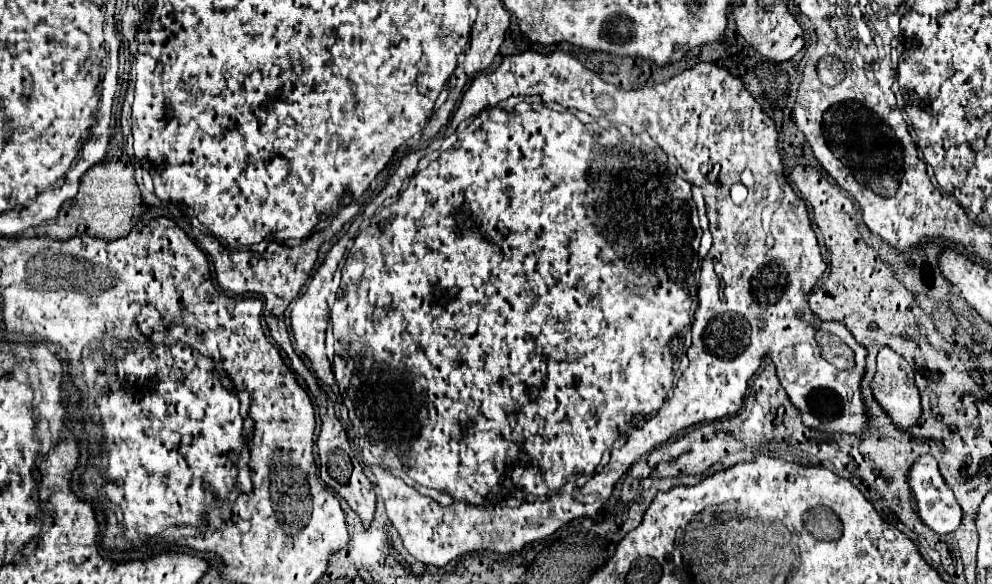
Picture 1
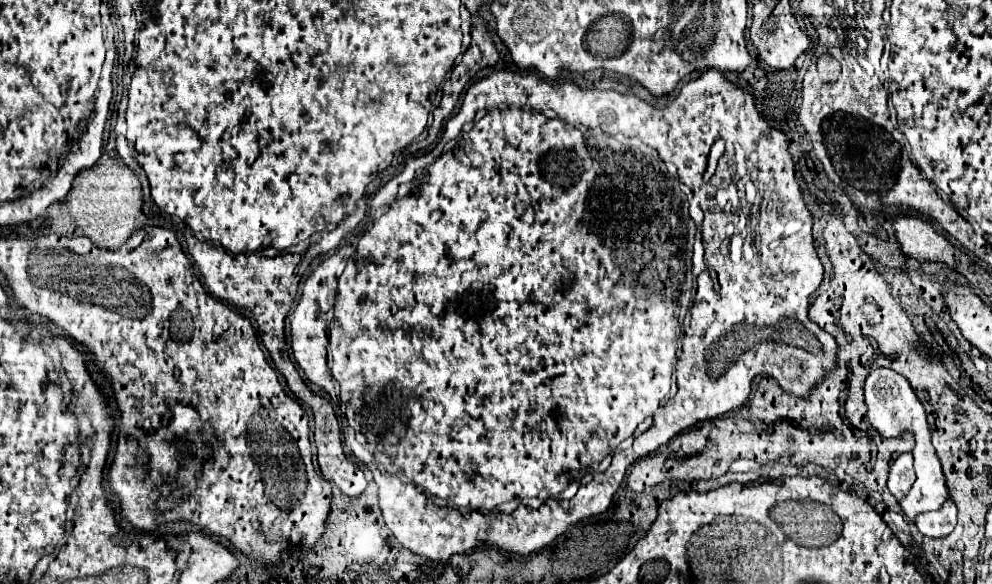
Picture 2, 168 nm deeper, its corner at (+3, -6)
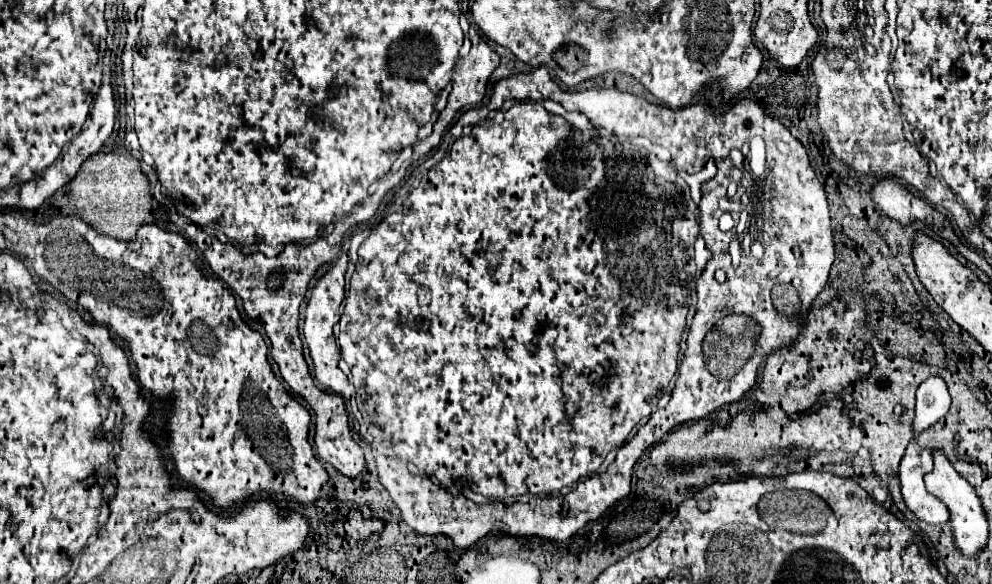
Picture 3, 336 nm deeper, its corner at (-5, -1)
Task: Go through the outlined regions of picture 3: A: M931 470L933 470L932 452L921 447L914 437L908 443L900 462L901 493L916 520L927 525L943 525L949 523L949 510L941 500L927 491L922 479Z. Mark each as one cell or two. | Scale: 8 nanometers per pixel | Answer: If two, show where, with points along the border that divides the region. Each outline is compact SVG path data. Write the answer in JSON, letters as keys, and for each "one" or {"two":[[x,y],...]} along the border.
{"A":"one"}

